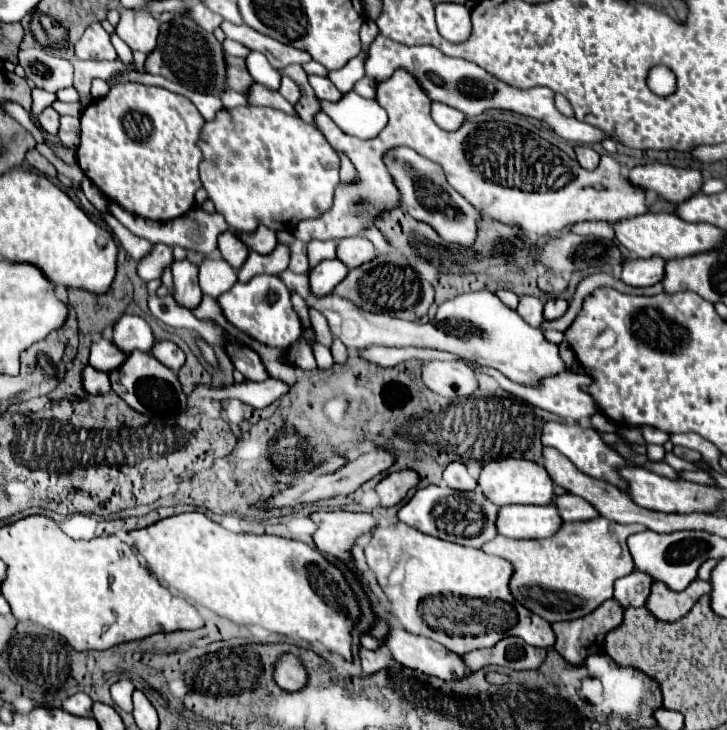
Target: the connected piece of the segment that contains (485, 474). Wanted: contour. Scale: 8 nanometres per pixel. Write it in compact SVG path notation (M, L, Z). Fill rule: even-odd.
M500 458L492 460L482 466L478 486L482 494L496 506L506 504L550 504L554 500L554 482L550 480L548 472L536 462L530 460L516 460L516 458Z

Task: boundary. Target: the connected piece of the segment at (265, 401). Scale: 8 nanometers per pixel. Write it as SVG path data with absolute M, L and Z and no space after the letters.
M268 378L264 382L250 382L246 380L244 384L228 386L228 388L206 388L198 386L190 396L194 398L212 398L212 400L228 400L228 398L238 398L254 408L266 408L280 396L284 396L290 390L290 386L282 380Z

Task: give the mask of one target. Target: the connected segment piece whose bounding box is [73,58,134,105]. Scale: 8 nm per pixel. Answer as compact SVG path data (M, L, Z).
M120 59L114 61L80 61L73 64L74 80L73 86L80 94L80 104L88 105L91 100L90 86L95 78L108 80L113 74L124 70L134 70L134 64L124 66Z

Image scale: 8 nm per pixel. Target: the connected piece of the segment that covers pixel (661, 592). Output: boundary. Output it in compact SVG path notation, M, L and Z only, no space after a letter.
M698 578L682 592L670 592L666 584L654 582L652 594L648 598L648 610L660 620L678 620L684 614L688 614L690 608L704 594L710 594L710 582L704 582Z

